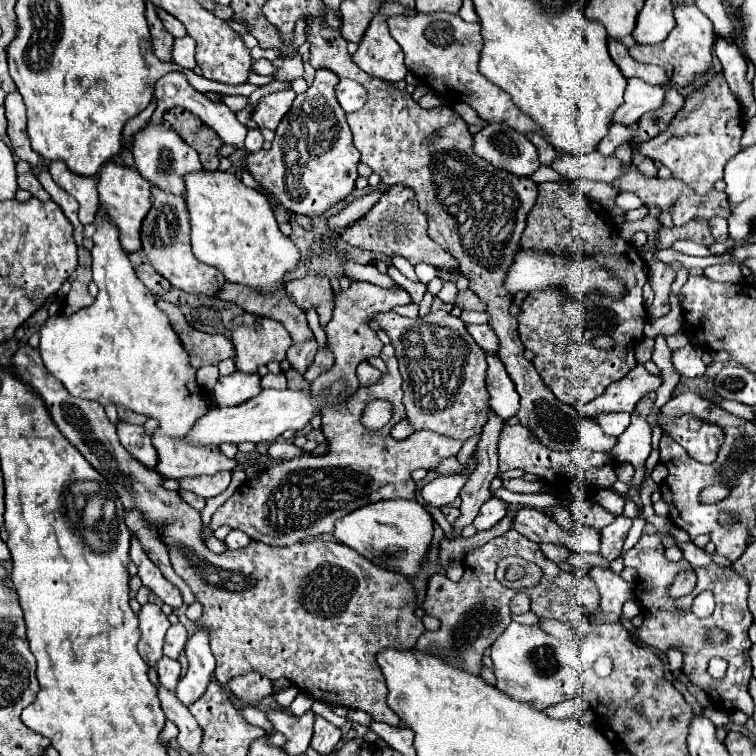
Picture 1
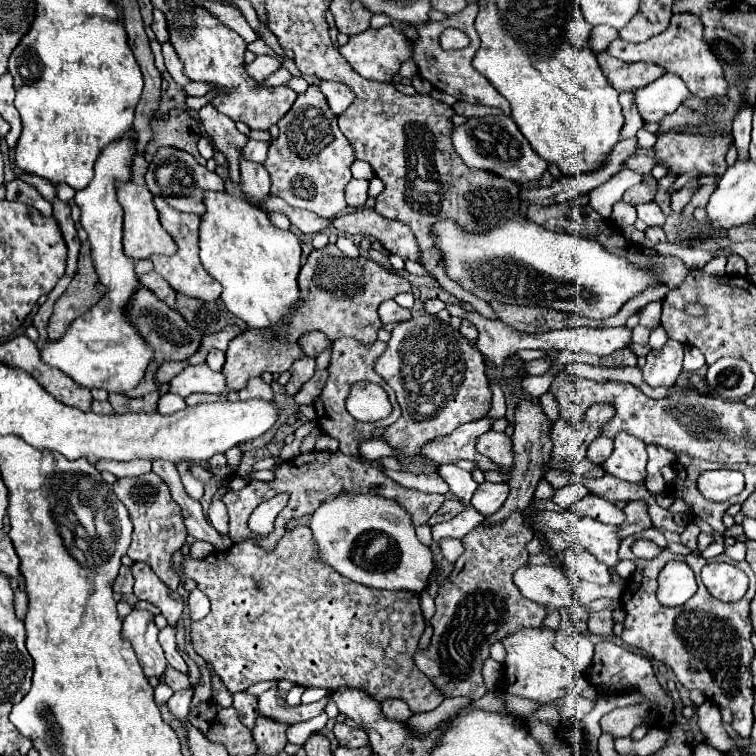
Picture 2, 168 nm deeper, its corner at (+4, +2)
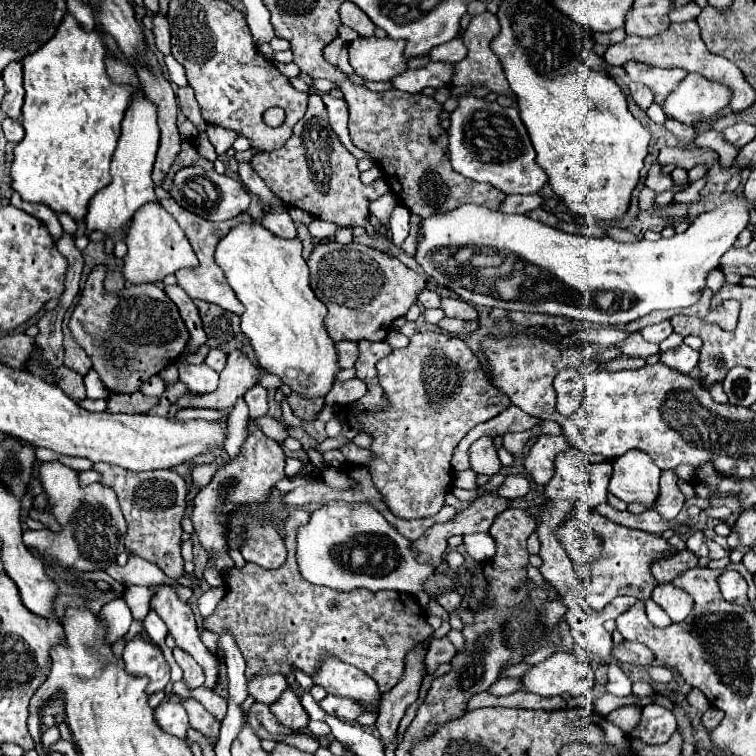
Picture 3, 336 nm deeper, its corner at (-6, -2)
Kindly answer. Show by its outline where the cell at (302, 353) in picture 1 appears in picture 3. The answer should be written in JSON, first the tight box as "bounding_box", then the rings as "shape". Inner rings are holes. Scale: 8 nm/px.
{"bounding_box":[288,396,324,424],"shape":[[[288,396],[288,404],[294,412],[294,416],[298,416],[302,420],[302,424],[310,424],[318,418],[318,414],[324,408],[324,400],[302,400],[302,396]]]}

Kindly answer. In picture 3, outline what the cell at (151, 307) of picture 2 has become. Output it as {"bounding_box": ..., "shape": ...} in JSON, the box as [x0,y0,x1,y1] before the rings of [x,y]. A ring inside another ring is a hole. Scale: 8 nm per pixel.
{"bounding_box":[68,266,188,392],"shape":[[[104,266],[92,268],[68,326],[74,334],[74,340],[90,356],[92,368],[100,374],[100,380],[110,392],[138,392],[138,386],[144,380],[158,374],[162,368],[182,356],[188,332],[182,324],[176,304],[166,296],[162,288],[154,284],[128,284],[118,294],[112,294],[104,288],[104,276]],[[104,342],[108,342],[116,354],[126,356],[124,368],[114,366],[114,356],[104,346]]]}

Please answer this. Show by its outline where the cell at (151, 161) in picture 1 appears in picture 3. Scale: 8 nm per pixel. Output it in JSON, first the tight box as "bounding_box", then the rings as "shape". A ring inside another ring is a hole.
{"bounding_box":[170,166,250,222],"shape":[[[198,166],[182,168],[180,172],[176,172],[170,194],[178,204],[182,204],[182,208],[194,212],[196,216],[200,216],[204,220],[212,220],[212,222],[230,220],[236,214],[246,212],[248,204],[250,204],[250,196],[240,182],[236,182],[234,178],[230,178],[226,174],[222,176],[222,174],[216,174],[214,170],[204,170]]]}

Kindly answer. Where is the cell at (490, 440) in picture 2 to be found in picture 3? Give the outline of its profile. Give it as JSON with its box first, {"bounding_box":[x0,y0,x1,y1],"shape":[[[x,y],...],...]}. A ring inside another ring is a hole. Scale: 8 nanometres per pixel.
{"bounding_box":[470,436,502,476],"shape":[[[484,436],[470,446],[470,466],[476,474],[486,474],[486,476],[494,476],[500,470],[502,464],[496,456],[496,448],[490,436]]]}

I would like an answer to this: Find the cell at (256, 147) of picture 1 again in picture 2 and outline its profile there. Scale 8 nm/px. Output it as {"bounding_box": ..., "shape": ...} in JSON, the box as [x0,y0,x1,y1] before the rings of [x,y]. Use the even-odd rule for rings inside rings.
{"bounding_box":[242,140,268,162],"shape":[[[248,140],[246,142],[246,146],[244,146],[244,150],[242,150],[242,154],[244,154],[244,158],[248,158],[248,160],[254,160],[254,162],[264,162],[266,160],[266,152],[268,152],[268,142],[260,142],[260,140]]]}

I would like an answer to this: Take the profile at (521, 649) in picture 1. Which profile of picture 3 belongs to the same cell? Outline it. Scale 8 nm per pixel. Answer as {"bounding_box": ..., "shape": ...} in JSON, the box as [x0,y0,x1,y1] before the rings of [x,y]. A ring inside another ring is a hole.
{"bounding_box":[522,652,594,696],"shape":[[[556,652],[524,674],[522,690],[540,696],[580,696],[594,686],[594,672],[588,660],[572,652]]]}

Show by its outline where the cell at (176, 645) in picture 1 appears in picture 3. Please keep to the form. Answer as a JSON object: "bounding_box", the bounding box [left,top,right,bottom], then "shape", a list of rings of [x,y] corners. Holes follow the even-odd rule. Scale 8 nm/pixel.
{"bounding_box":[174,648,204,688],"shape":[[[174,648],[174,658],[178,662],[178,666],[182,668],[182,680],[188,684],[188,688],[198,688],[204,684],[204,676],[202,676],[202,668],[198,668],[198,662],[192,660],[192,656],[186,656],[186,652],[182,652],[180,648]]]}

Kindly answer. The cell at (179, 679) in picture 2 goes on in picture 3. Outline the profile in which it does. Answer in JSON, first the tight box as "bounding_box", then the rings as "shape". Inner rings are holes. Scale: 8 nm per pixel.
{"bounding_box":[184,698,220,746],"shape":[[[188,698],[184,702],[184,708],[190,716],[190,726],[198,730],[200,734],[204,734],[212,746],[216,746],[218,736],[220,736],[220,720],[216,720],[210,712],[206,712],[206,708],[200,702],[196,702],[194,698]]]}

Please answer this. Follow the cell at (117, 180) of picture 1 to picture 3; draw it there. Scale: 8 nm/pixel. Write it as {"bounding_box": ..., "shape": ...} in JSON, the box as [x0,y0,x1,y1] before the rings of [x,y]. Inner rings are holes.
{"bounding_box":[122,202,198,284],"shape":[[[148,202],[134,214],[126,244],[128,244],[128,254],[124,258],[122,276],[130,284],[162,282],[164,276],[174,274],[180,268],[196,268],[198,266],[198,258],[196,258],[194,250],[190,248],[186,234],[178,226],[178,222],[158,202]]]}

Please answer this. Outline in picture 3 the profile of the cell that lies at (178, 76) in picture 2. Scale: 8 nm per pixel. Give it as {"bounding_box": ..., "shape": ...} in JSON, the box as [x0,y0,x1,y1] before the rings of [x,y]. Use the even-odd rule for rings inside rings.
{"bounding_box":[164,56,188,86],"shape":[[[166,56],[164,62],[166,62],[166,68],[168,68],[170,82],[174,82],[176,86],[188,86],[188,82],[186,82],[186,74],[184,74],[184,66],[178,64],[174,56]]]}

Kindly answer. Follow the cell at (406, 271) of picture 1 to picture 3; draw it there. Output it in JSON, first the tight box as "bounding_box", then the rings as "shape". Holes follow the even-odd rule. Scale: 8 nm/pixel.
{"bounding_box":[250,94,390,235],"shape":[[[318,94],[308,96],[308,110],[304,118],[294,126],[292,136],[280,148],[272,152],[258,152],[250,166],[266,182],[276,196],[282,196],[288,206],[310,212],[312,216],[334,222],[340,226],[362,226],[369,235],[375,229],[368,222],[368,204],[382,194],[390,192],[386,180],[376,180],[372,186],[360,182],[356,158],[346,152],[342,142],[330,132],[326,124],[326,108]]]}

